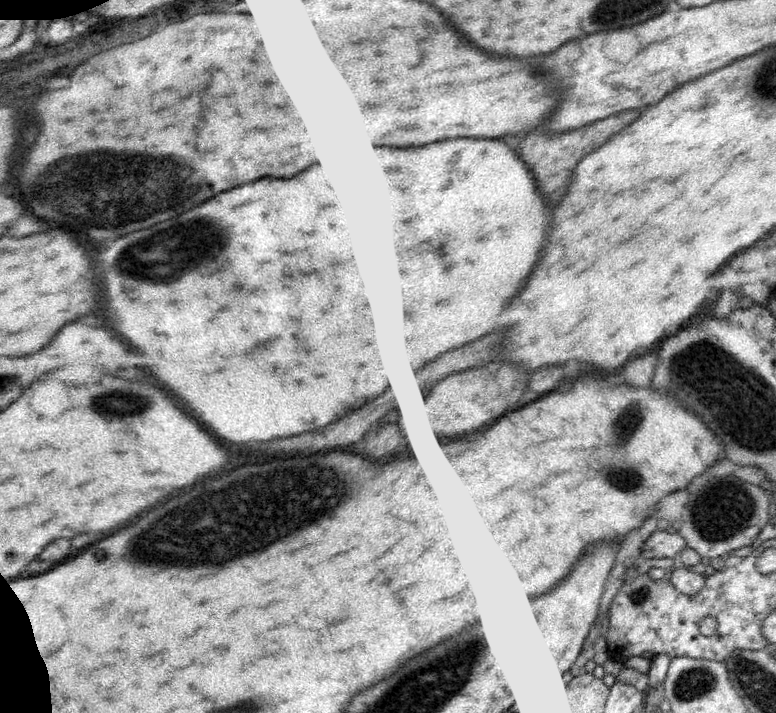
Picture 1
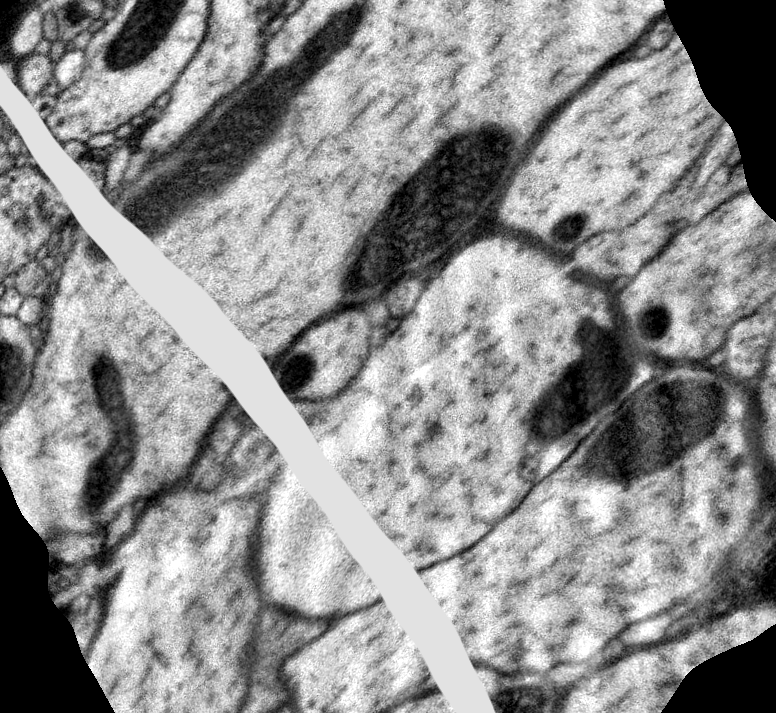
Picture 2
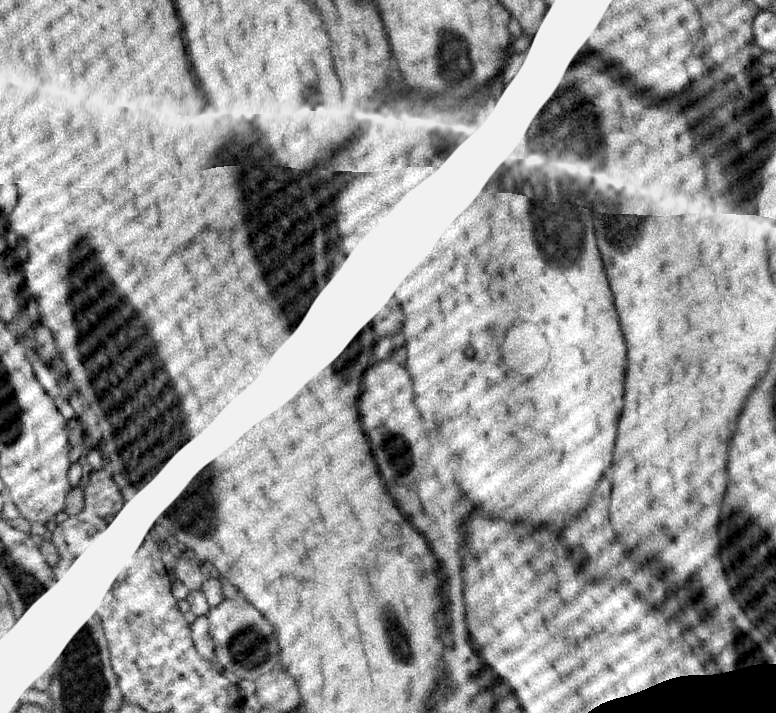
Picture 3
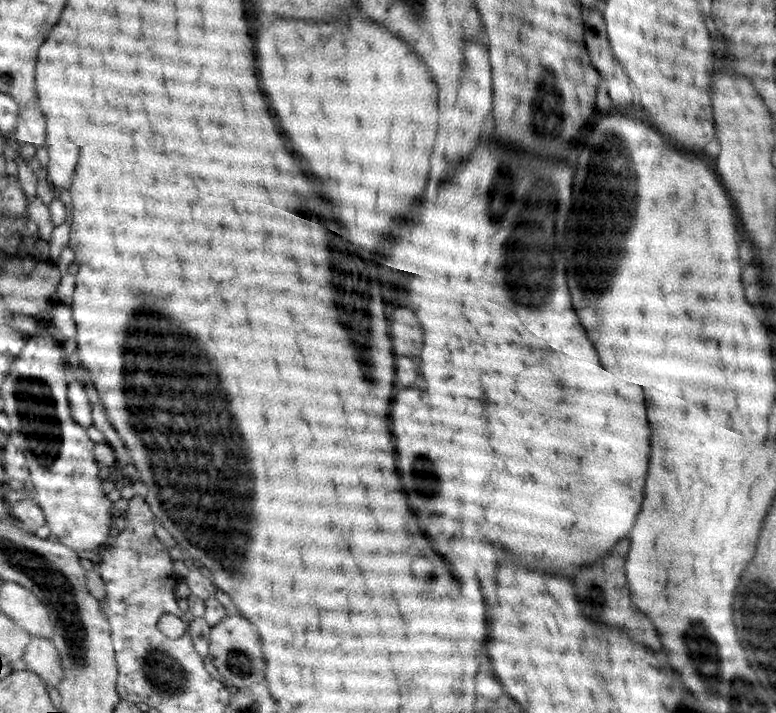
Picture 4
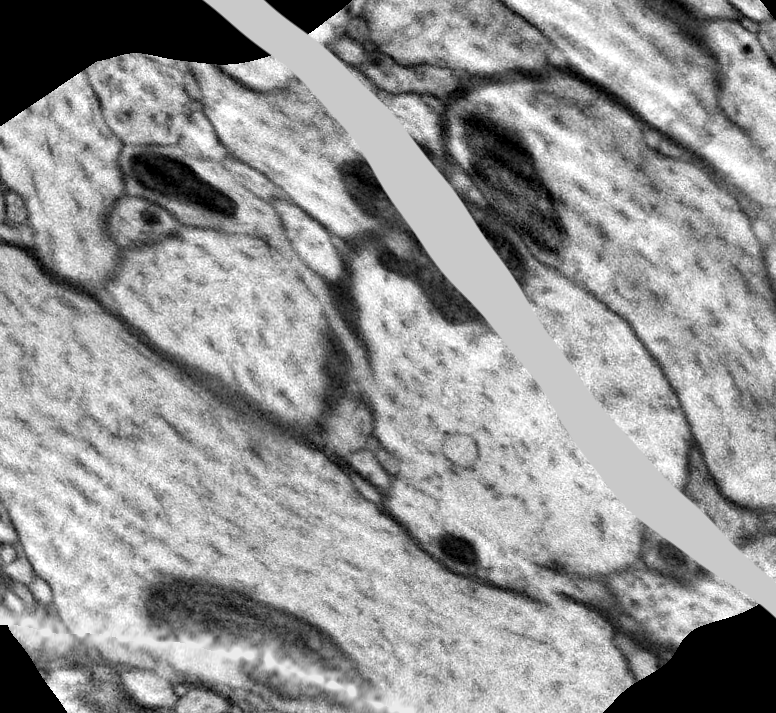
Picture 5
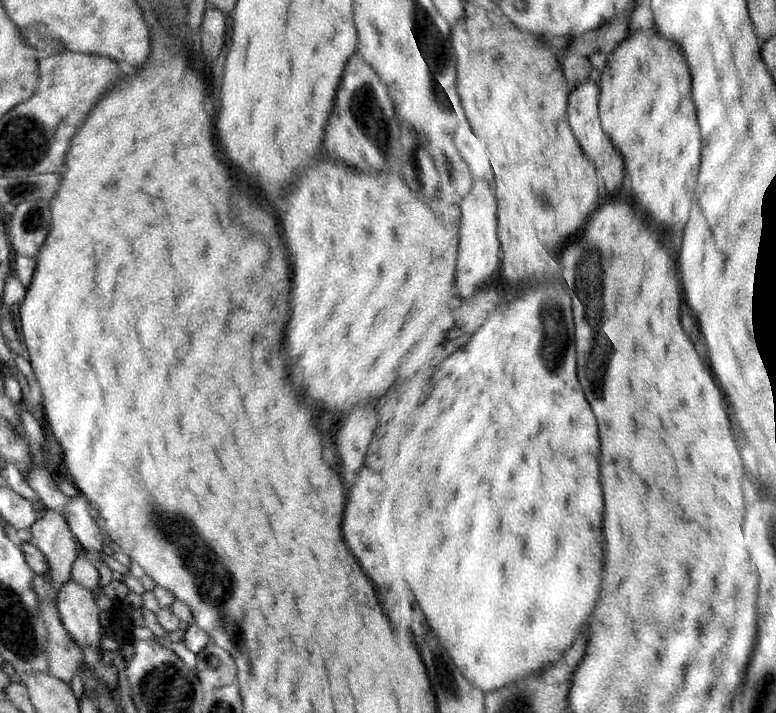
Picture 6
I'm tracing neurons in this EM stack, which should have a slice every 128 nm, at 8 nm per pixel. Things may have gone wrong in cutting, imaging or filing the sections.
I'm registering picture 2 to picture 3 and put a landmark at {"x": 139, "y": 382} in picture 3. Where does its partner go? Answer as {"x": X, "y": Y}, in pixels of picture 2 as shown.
{"x": 221, "y": 160}

